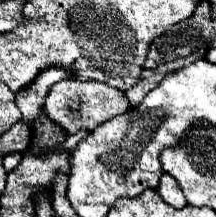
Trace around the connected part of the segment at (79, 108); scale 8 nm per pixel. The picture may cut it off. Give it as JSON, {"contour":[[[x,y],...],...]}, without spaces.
{"contour":[[[64,78],[64,80],[56,82],[50,88],[48,98],[46,98],[46,104],[44,104],[46,116],[56,126],[60,126],[66,134],[76,134],[78,130],[92,132],[102,122],[108,122],[110,118],[114,118],[118,114],[124,114],[130,108],[132,108],[132,102],[126,98],[126,94],[122,90],[110,88],[110,86],[106,86],[102,82],[94,82],[94,80],[80,82],[76,78]]]}

